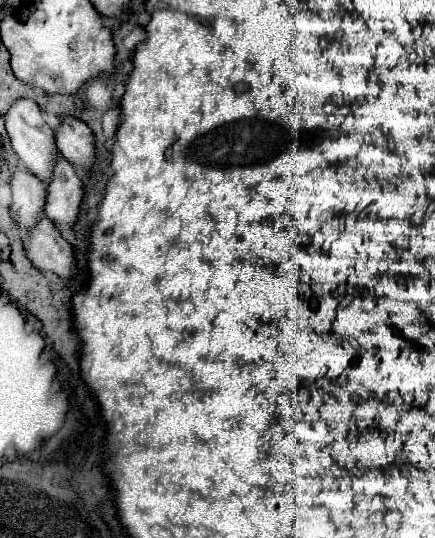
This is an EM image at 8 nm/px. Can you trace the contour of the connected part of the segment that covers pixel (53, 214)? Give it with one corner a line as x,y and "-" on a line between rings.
56,157
50,181
46,181
44,213
54,223
66,223
70,227
78,217
80,199
82,199
82,179
64,157

